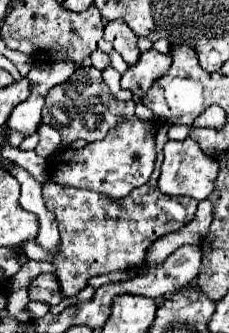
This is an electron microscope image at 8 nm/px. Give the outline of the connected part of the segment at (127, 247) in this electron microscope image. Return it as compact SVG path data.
M161 121L157 129L157 163L155 171L149 179L149 183L141 185L139 189L131 191L123 199L111 199L103 193L87 191L87 189L75 189L75 187L63 187L55 181L43 183L43 199L45 205L55 213L59 223L59 247L57 251L43 249L35 239L29 239L23 243L23 251L29 259L35 261L47 261L53 263L57 269L57 279L61 283L61 289L67 297L77 295L81 289L87 287L87 281L91 277L113 273L119 269L135 269L145 263L149 247L163 235L177 231L183 223L191 221L197 209L197 201L191 197L179 197L179 205L183 207L181 215L175 215L171 207L171 197L165 197L157 189L157 177L163 161L163 145L169 141L167 131L173 123Z

